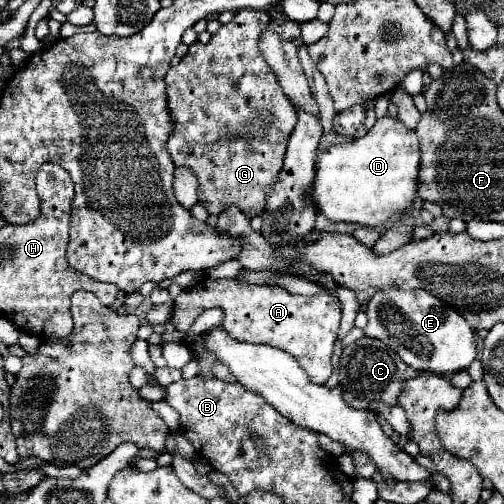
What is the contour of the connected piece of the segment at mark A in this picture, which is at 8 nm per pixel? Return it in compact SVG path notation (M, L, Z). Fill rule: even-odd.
M204 278L174 298L172 322L188 332L192 322L208 308L222 308L222 328L236 340L262 342L292 354L308 372L314 384L326 384L332 374L332 354L341 322L341 305L331 294L314 296L290 294L279 286L242 285L237 279Z

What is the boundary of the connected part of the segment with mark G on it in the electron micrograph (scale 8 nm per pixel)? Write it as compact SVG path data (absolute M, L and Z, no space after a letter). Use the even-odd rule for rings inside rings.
M240 10L232 22L220 26L220 30L212 36L208 44L194 42L188 48L186 56L180 60L180 64L172 66L164 78L170 110L174 116L174 128L168 138L168 152L176 166L190 166L196 172L198 200L206 204L210 214L220 214L228 206L240 208L248 218L264 212L266 190L270 190L274 186L274 180L278 180L280 176L284 154L286 154L286 142L296 126L294 104L290 104L288 96L282 92L278 84L278 78L274 76L272 68L266 64L266 60L260 56L260 50L258 50L258 38L268 20L270 16L266 16L266 12ZM210 98L242 98L246 102L246 112L248 110L278 110L278 118L266 120L260 114L260 118L252 122L248 120L244 122L244 116L242 116L240 130L230 130L228 126L218 126L206 114Z

